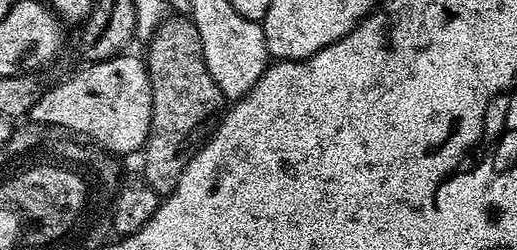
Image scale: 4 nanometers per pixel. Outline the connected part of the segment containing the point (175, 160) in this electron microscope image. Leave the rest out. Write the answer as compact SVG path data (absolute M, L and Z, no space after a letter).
M167 16L149 39L148 46L150 50L144 53L144 60L152 87L152 123L146 144L140 150L140 177L152 191L165 195L173 191L184 167L188 167L205 142L208 133L202 128L223 112L224 98L208 71L208 63L204 63L200 31L196 31L189 16Z

